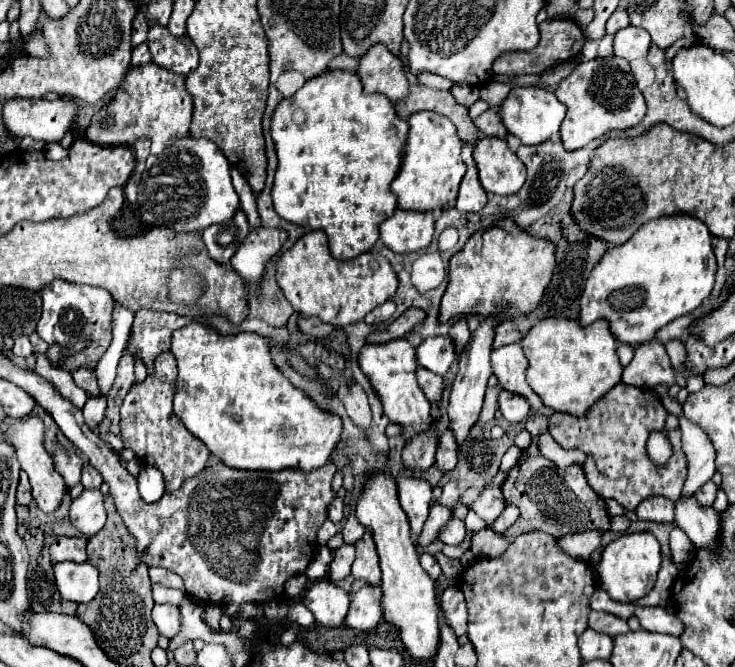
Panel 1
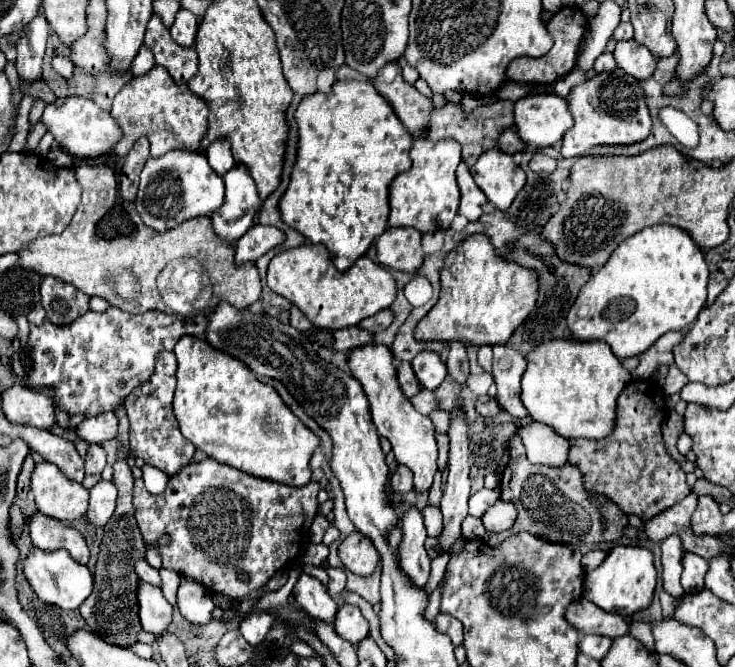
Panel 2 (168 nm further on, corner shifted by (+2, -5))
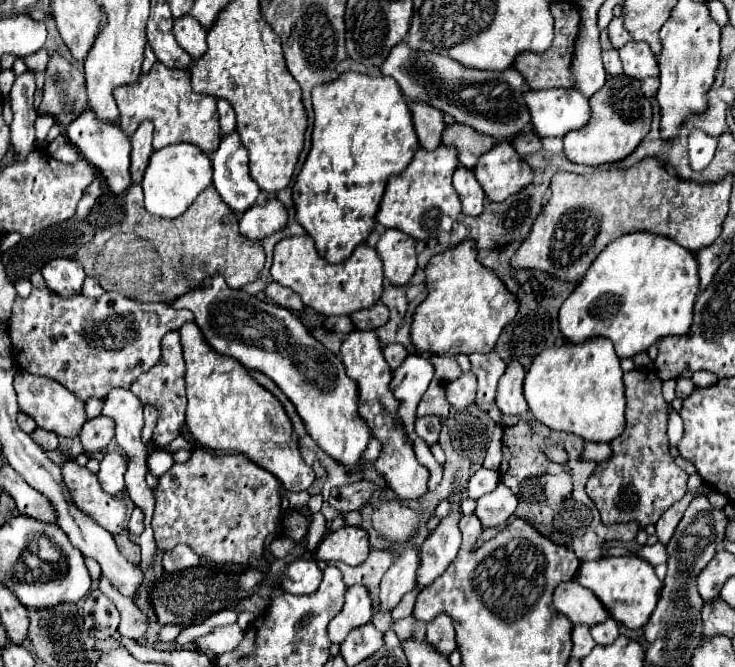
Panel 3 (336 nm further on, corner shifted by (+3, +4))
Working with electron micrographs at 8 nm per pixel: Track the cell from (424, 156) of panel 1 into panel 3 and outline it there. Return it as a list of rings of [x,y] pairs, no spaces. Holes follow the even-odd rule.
[[[439,146],[437,150],[419,148],[411,164],[397,176],[391,176],[379,204],[375,220],[383,228],[397,228],[417,242],[439,242],[453,230],[455,220],[461,214],[461,200],[451,184],[451,176],[457,170],[457,150]]]

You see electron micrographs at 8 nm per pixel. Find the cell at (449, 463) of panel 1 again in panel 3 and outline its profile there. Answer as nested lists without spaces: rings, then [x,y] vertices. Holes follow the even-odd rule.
[[[425,416],[417,420],[417,434],[429,444],[433,446],[439,438],[439,430],[441,430],[441,418],[437,416]]]

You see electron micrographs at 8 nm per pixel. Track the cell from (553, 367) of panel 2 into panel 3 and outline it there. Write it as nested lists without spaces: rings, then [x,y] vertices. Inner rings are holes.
[[[593,338],[583,344],[565,342],[563,346],[551,346],[535,356],[525,376],[525,398],[533,418],[543,422],[551,430],[563,430],[581,436],[589,442],[611,442],[625,430],[625,394],[623,394],[623,370],[613,344],[605,338]]]

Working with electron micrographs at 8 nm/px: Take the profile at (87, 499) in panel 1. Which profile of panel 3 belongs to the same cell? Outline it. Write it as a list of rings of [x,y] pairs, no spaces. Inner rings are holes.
[[[107,452],[105,458],[101,460],[101,470],[99,470],[99,482],[105,492],[109,494],[119,494],[125,488],[125,466],[127,458],[119,452]]]

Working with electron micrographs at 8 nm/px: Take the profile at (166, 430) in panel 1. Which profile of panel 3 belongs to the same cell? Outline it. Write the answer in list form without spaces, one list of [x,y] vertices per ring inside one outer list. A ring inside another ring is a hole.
[[[173,330],[169,334],[165,334],[163,342],[161,342],[161,360],[145,374],[141,374],[133,384],[131,384],[131,392],[141,398],[143,404],[151,404],[157,408],[159,412],[159,420],[153,432],[153,444],[163,448],[167,446],[173,438],[177,438],[181,432],[179,428],[185,424],[185,406],[187,406],[187,398],[185,398],[185,360],[183,360],[183,350],[181,350],[181,342],[179,342],[179,332]]]

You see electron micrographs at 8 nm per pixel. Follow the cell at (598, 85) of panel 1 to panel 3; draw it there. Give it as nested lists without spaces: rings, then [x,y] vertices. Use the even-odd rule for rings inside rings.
[[[625,74],[607,78],[605,86],[589,98],[593,118],[591,122],[581,128],[573,130],[563,136],[565,142],[565,156],[583,166],[601,166],[601,164],[615,164],[627,158],[637,144],[647,136],[651,126],[651,102],[641,92],[641,82],[629,78]]]

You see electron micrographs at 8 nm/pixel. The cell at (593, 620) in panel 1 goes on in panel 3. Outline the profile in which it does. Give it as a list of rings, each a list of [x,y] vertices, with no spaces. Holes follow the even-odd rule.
[[[577,580],[557,586],[553,594],[553,604],[573,624],[593,626],[609,618],[609,612],[603,608],[603,604],[591,594],[591,590],[581,586]]]

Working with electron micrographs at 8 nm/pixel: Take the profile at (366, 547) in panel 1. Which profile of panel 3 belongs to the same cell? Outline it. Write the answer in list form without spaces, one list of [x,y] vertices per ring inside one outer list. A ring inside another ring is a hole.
[[[343,526],[335,532],[329,532],[327,538],[315,550],[315,560],[335,562],[341,560],[349,566],[361,564],[369,554],[367,532],[353,526]]]

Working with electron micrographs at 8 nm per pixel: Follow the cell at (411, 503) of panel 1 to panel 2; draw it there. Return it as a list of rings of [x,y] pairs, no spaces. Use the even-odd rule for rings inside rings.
[[[410,505],[402,513],[402,531],[404,541],[398,549],[400,567],[416,585],[422,587],[430,579],[430,557],[424,549],[426,529],[422,523],[422,513],[416,505]]]

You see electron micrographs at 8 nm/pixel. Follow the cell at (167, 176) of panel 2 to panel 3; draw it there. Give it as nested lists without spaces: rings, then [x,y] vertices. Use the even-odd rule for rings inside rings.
[[[171,144],[163,150],[151,154],[149,166],[143,176],[143,192],[145,192],[145,208],[163,218],[177,218],[183,214],[191,202],[213,182],[213,168],[209,156],[205,156],[193,144]]]

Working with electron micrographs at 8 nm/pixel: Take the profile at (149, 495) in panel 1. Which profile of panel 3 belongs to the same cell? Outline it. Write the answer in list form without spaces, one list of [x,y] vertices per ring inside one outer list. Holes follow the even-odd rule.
[[[157,448],[157,450],[153,450],[153,454],[149,456],[149,472],[151,472],[153,476],[163,476],[173,464],[175,464],[173,452],[167,450],[167,448]]]

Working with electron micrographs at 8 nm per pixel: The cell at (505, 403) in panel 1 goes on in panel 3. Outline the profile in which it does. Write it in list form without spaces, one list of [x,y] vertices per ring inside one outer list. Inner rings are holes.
[[[465,372],[461,374],[461,378],[457,378],[457,382],[449,382],[447,398],[453,406],[457,406],[457,410],[465,410],[467,406],[475,404],[475,390],[477,390],[475,374]]]

